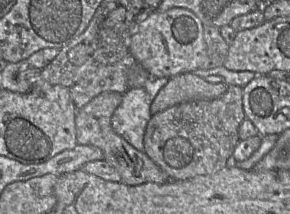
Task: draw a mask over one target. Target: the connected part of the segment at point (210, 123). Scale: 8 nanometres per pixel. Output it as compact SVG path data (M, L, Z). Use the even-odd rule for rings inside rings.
M228 85L226 92L219 98L180 103L152 115L144 134L144 153L166 173L168 176L168 181L184 181L192 179L196 176L205 176L215 173L225 168L227 166L228 160L232 157L234 149L240 141L238 129L245 118L246 116L243 110L243 88L236 85Z

